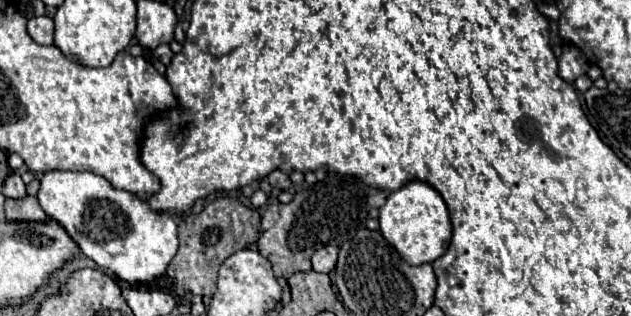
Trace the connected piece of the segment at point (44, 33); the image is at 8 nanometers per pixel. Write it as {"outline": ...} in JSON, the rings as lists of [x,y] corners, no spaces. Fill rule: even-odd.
{"outline":[[[32,17],[28,21],[28,35],[40,45],[52,45],[54,41],[54,23],[50,17]]]}

